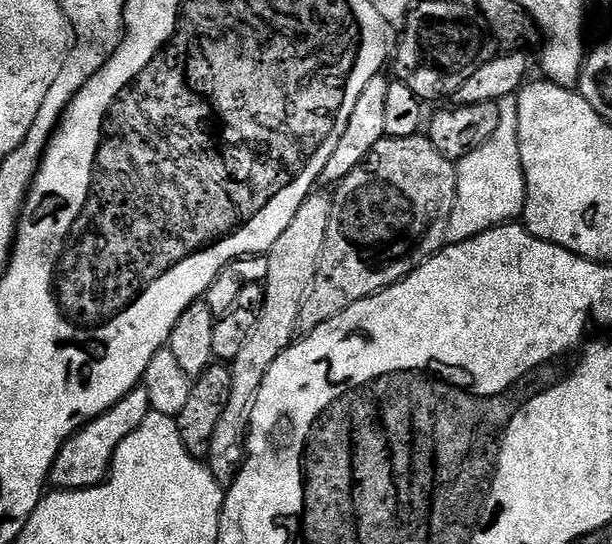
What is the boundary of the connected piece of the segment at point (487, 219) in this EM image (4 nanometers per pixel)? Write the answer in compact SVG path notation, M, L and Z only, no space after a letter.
M504 97L497 106L499 127L495 127L495 135L491 135L483 147L475 147L471 155L456 162L457 198L449 216L446 242L458 245L483 231L494 229L496 225L516 222L525 212L525 176L519 155L517 98Z

